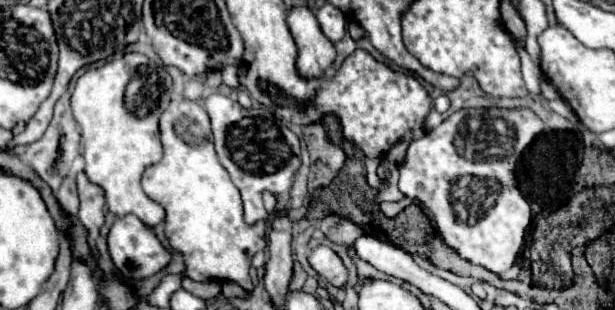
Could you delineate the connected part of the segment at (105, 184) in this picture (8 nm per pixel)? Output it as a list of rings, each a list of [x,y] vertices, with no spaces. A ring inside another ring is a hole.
[[[130,52],[82,74],[70,98],[74,120],[82,128],[86,176],[104,188],[110,212],[116,216],[136,214],[148,226],[156,226],[166,216],[164,208],[146,196],[140,178],[144,168],[162,156],[158,118],[168,106],[170,94],[168,72],[148,56]]]

